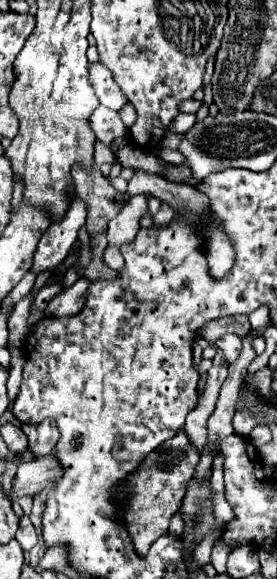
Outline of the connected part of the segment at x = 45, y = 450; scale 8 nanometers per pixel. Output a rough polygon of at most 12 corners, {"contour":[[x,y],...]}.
{"contour":[[52,421],[22,425],[34,457],[50,455],[58,431]]}

